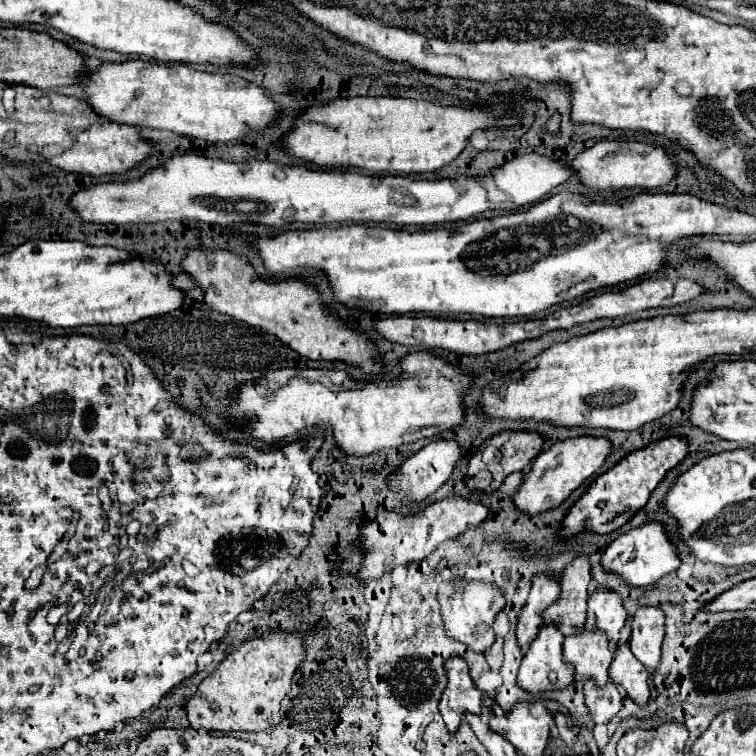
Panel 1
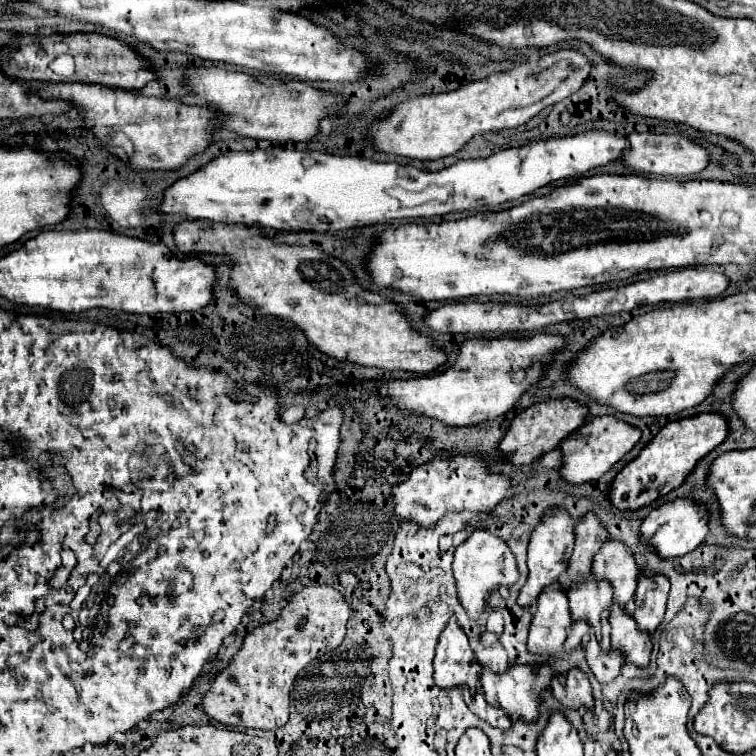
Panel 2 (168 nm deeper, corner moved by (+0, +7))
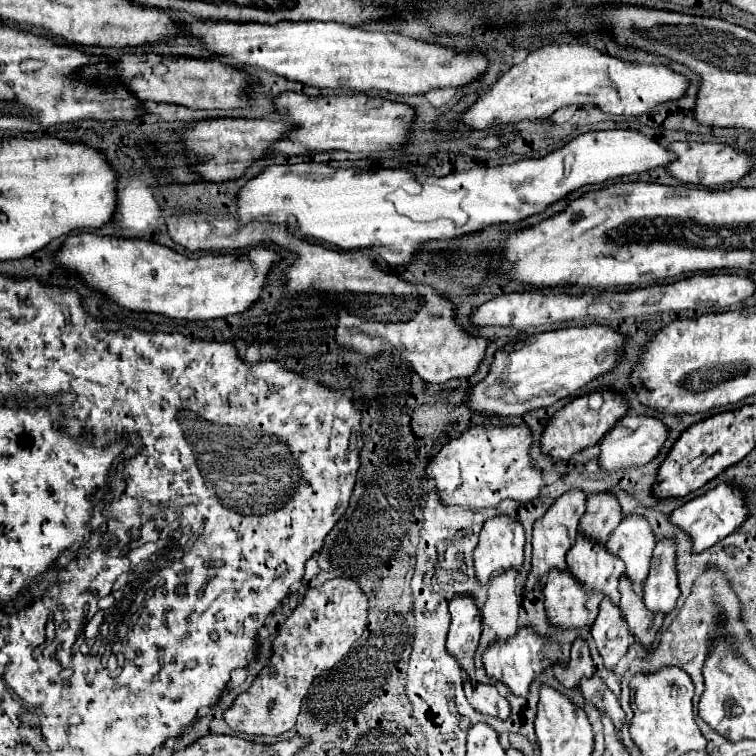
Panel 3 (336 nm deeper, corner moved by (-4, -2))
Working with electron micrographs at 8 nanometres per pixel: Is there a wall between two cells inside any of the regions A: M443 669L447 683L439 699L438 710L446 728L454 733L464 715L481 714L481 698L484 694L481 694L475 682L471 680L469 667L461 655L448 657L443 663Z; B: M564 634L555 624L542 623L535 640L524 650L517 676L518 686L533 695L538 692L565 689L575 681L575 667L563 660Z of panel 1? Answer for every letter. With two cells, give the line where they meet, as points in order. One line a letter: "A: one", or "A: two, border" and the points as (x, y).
A: one
B: one

